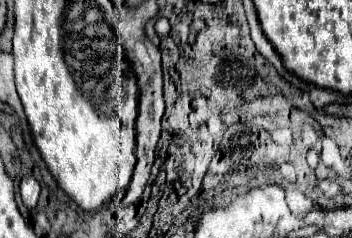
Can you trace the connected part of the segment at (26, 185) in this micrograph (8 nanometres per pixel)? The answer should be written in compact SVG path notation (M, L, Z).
M33 176L21 180L21 198L23 198L23 204L25 204L27 208L33 210L33 208L37 206L39 194L41 194L41 184L39 184Z

